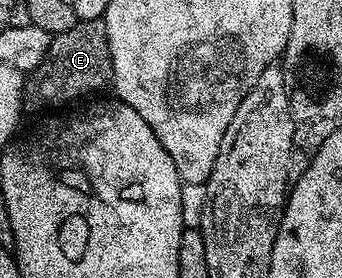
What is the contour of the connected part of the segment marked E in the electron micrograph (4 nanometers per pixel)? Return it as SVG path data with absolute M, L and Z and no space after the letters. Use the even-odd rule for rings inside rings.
M105 20L77 21L68 31L53 34L48 55L28 74L26 93L34 96L42 105L51 105L58 109L61 105L70 105L97 89L111 84L112 63L108 47L108 31Z

